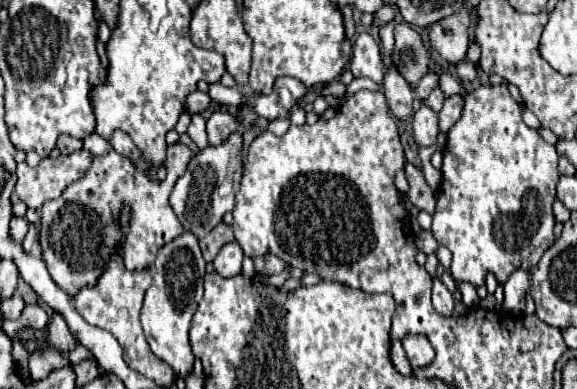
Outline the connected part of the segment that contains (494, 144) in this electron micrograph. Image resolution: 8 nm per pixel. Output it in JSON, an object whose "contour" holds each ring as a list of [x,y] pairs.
{"contour":[[[502,84],[502,86],[480,86],[476,88],[474,92],[466,94],[466,104],[464,104],[464,112],[462,112],[462,118],[448,130],[448,140],[446,140],[446,146],[442,150],[444,154],[444,164],[442,164],[442,182],[440,182],[440,190],[442,194],[438,194],[438,202],[436,202],[436,214],[434,214],[434,220],[432,220],[432,234],[434,238],[438,240],[438,244],[446,246],[450,252],[452,252],[452,266],[450,266],[450,272],[456,280],[456,284],[460,282],[470,282],[474,288],[478,286],[484,286],[484,280],[486,280],[486,274],[494,274],[496,280],[500,284],[506,282],[506,278],[510,276],[512,270],[516,268],[534,268],[542,254],[552,246],[554,242],[554,214],[552,214],[552,202],[556,198],[556,184],[558,184],[558,178],[560,178],[560,172],[558,172],[558,152],[552,144],[548,144],[536,130],[528,128],[522,120],[522,110],[518,106],[518,102],[510,96],[508,92],[508,86]]]}

